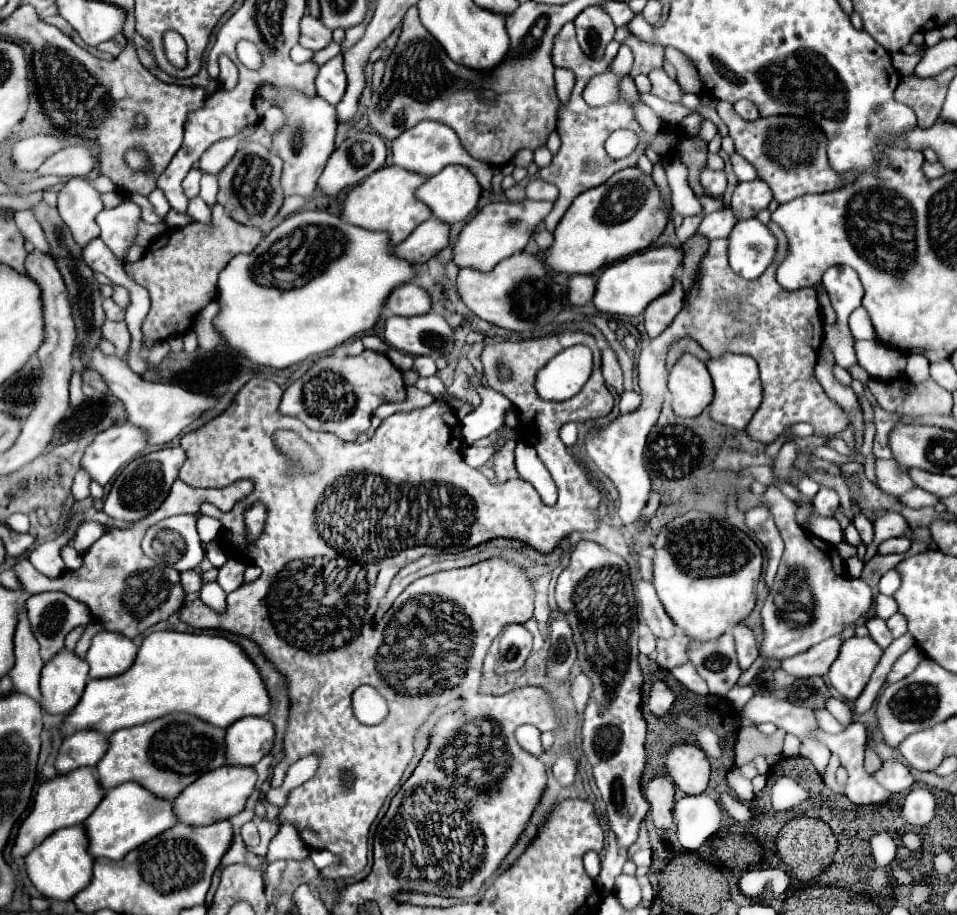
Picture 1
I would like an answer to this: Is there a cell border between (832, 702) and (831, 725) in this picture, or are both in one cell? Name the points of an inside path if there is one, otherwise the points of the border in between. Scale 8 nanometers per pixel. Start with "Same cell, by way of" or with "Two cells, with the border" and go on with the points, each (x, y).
Two cells, with the border (824, 708), (829, 713), (831, 713), (831, 715), (834, 715), (843, 725), (846, 726)

